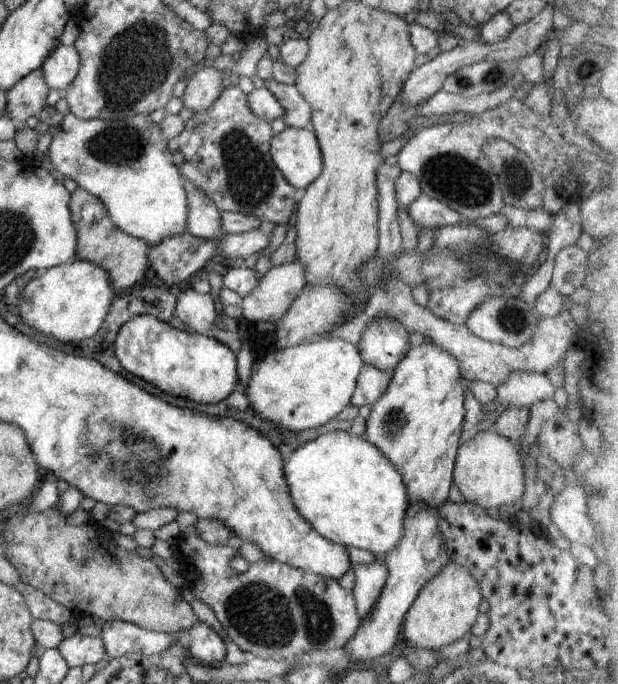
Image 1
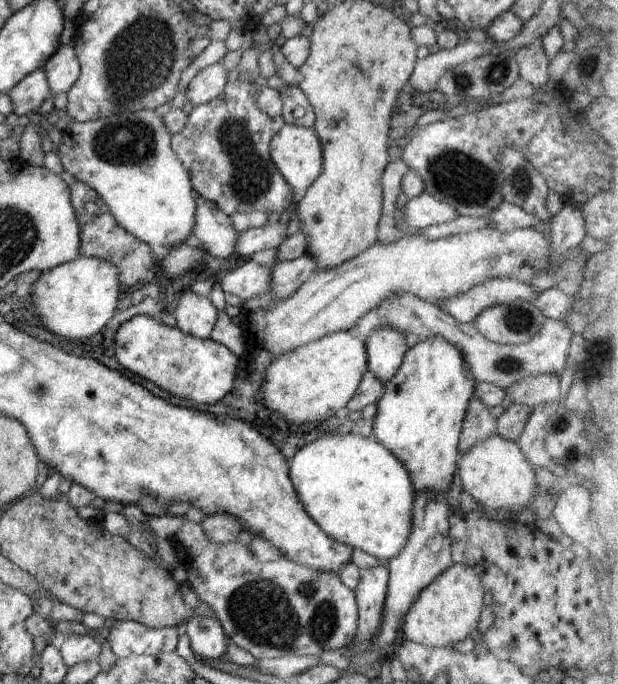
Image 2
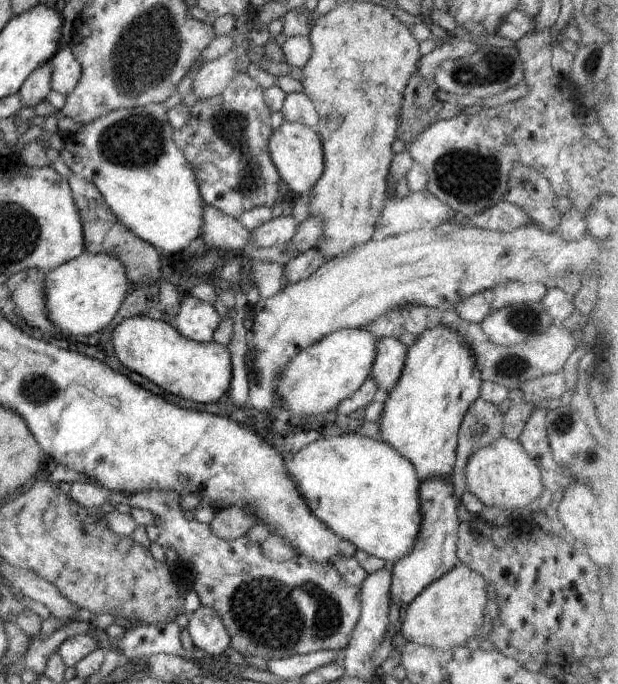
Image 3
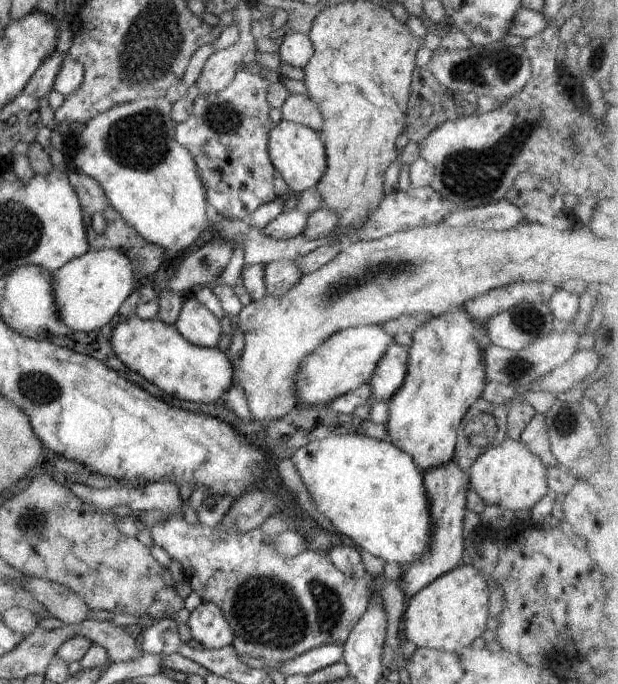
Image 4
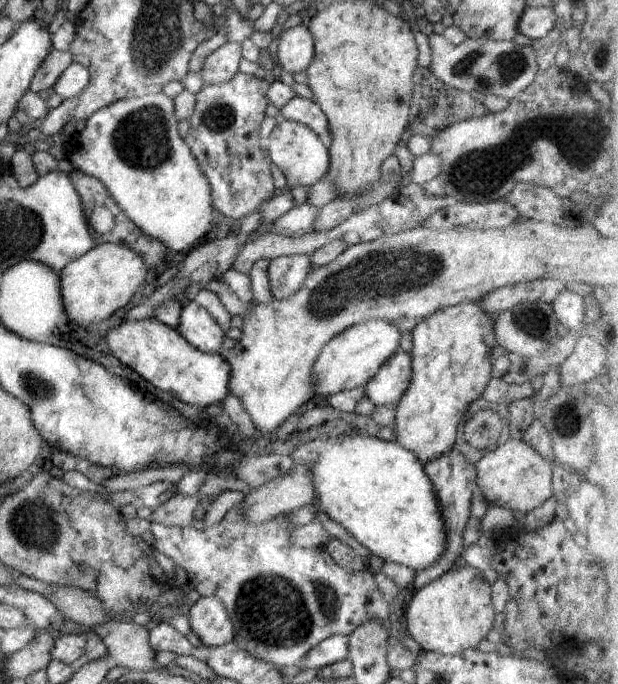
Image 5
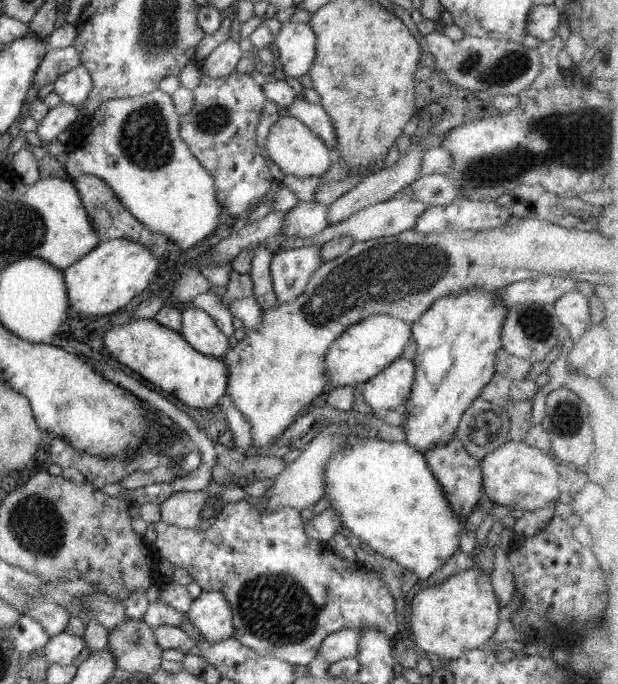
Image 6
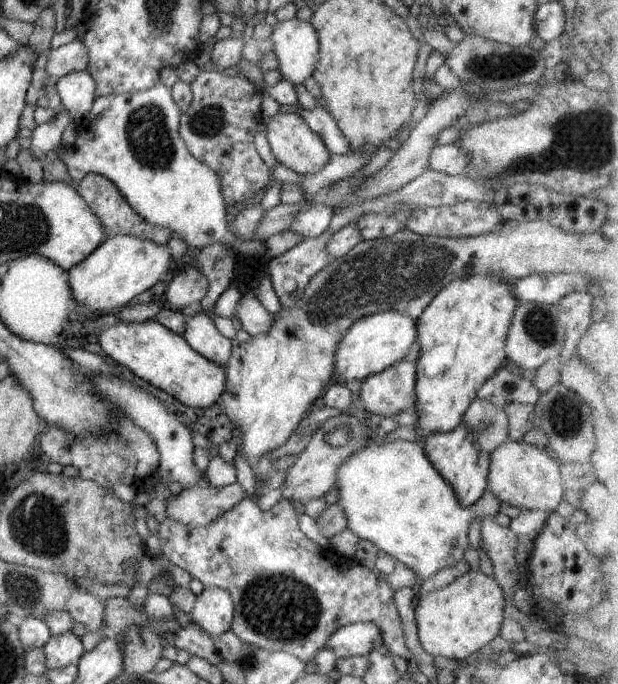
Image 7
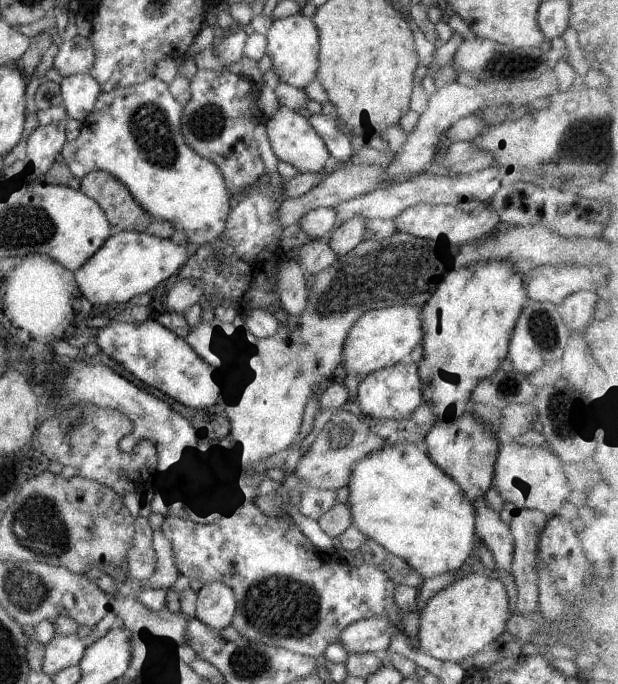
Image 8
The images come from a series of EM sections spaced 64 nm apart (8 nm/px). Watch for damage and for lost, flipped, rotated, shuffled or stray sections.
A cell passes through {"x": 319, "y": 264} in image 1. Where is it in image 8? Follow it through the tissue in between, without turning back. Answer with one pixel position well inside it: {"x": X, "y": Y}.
{"x": 368, "y": 54}

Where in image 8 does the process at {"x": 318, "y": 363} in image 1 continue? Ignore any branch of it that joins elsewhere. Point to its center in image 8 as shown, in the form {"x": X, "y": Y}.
{"x": 383, "y": 337}

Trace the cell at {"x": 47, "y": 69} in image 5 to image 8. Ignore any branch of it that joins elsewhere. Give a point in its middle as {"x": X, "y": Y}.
{"x": 76, "y": 55}

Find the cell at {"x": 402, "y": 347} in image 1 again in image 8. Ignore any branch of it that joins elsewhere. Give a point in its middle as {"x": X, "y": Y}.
{"x": 393, "y": 393}

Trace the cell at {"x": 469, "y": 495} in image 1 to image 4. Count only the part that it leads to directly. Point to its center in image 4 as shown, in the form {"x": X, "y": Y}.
{"x": 512, "y": 477}

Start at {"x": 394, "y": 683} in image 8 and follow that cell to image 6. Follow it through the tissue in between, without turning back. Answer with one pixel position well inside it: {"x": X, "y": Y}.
{"x": 376, "y": 655}

